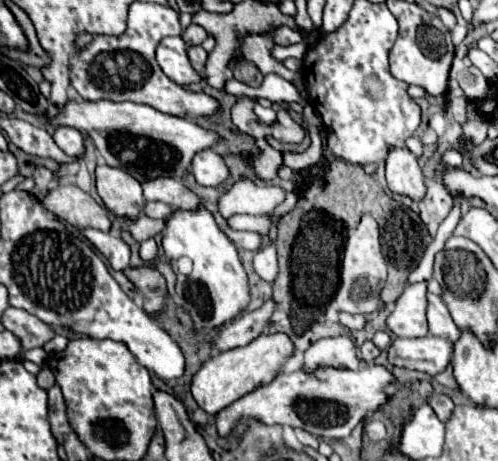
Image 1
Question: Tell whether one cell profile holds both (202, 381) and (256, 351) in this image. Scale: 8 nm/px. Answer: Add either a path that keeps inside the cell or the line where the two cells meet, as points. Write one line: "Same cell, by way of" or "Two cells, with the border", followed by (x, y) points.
Same cell, by way of (229, 376)

